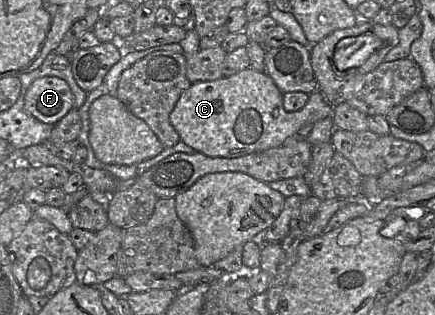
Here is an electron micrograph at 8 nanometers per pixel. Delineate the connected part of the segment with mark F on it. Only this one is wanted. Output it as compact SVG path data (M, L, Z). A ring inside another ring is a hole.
M47 76L36 79L24 98L24 109L39 121L55 125L72 108L74 96L66 81Z

